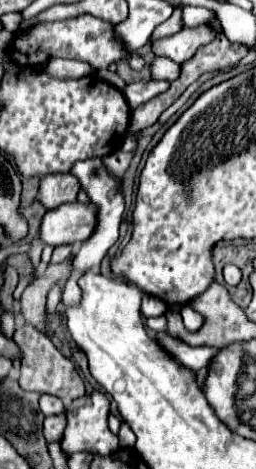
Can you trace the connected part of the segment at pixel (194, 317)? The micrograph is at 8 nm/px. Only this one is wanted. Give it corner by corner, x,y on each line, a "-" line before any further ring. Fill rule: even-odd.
184,305
184,307
180,309
180,315
182,315
184,327
186,327
188,331
198,331
198,329
204,325
204,317
202,317
198,311
194,311
190,305

